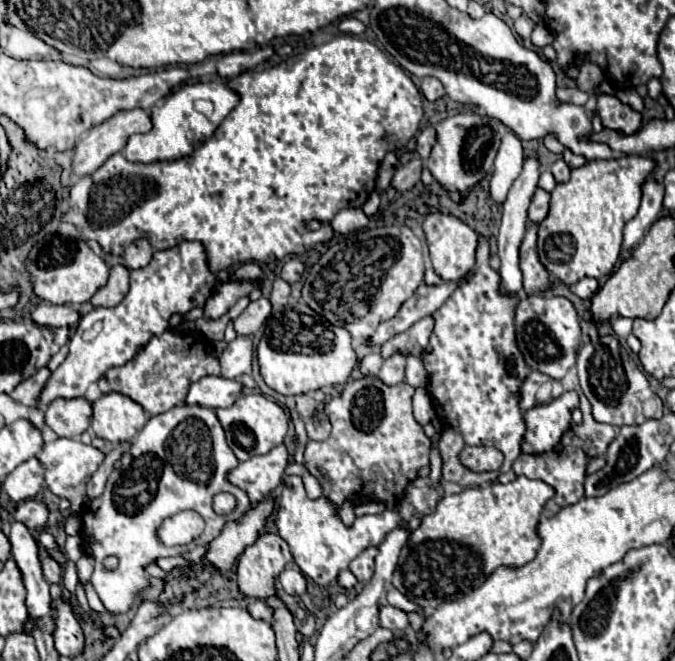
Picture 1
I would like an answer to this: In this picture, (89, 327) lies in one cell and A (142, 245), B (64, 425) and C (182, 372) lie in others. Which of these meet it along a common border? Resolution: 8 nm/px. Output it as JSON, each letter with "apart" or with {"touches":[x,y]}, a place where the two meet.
{"A":{"touches":[146,264]},"B":{"touches":[63,397]},"C":{"touches":[135,355]}}

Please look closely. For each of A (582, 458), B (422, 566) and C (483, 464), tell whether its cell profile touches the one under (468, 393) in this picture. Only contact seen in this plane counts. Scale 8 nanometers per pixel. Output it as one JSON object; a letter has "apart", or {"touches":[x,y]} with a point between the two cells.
{"A":{"touches":[510,468]},"B":{"touches":[477,485]},"C":{"touches":[481,446]}}

